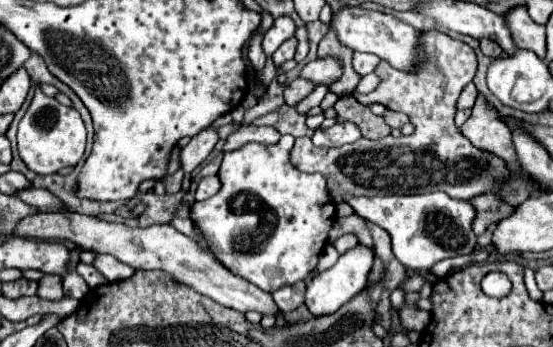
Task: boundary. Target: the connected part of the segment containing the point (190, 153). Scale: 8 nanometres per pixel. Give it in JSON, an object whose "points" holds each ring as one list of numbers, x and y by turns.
{"points":[[206,127,198,135,194,135,190,139,190,143,186,147,182,147,182,151,180,151,182,171,186,175,190,175,208,157,208,153,214,149,216,141,218,141,218,135,216,135,214,127]]}

